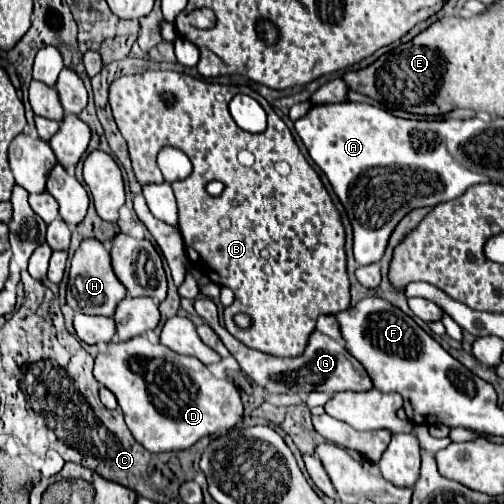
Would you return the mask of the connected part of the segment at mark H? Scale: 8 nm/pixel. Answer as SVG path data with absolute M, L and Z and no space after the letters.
M85 239L71 259L71 273L69 273L69 285L67 285L67 305L73 311L85 313L85 315L111 317L115 307L119 305L119 301L125 295L127 295L125 287L117 281L117 277L111 269L109 251L105 251L105 247L99 241Z

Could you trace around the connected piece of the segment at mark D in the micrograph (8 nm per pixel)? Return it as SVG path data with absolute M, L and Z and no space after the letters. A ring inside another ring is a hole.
M133 337L125 343L107 343L95 357L95 379L105 385L119 401L125 423L135 441L151 453L183 451L207 435L219 435L243 419L243 403L237 387L229 379L217 379L199 359L177 355L165 345L151 345L145 337Z

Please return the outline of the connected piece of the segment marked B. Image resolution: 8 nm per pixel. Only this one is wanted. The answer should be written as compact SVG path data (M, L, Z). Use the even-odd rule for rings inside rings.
M145 71L137 75L123 75L109 85L109 105L113 111L113 119L123 139L127 141L133 171L141 185L163 183L163 175L157 167L157 151L161 151L163 147L181 149L193 163L193 173L187 179L171 185L179 205L179 231L185 241L191 265L201 275L207 275L209 281L229 287L235 293L235 301L225 307L225 329L251 349L281 357L301 355L309 333L315 329L317 317L335 315L347 309L351 296L346 271L345 231L341 225L341 217L319 175L301 155L289 127L275 115L271 105L249 87L209 83L205 79L195 79L177 71ZM167 93L175 97L173 103L165 101ZM237 93L253 97L265 109L267 129L263 133L247 133L239 129L231 119L227 105ZM243 149L255 155L255 163L251 167L241 165L237 159L239 151ZM279 161L289 163L289 175L281 175L275 171L275 163ZM213 179L225 183L225 189L219 197L213 197L205 191L205 185ZM237 313L245 313L251 317L251 325L247 329L235 325L233 317Z

